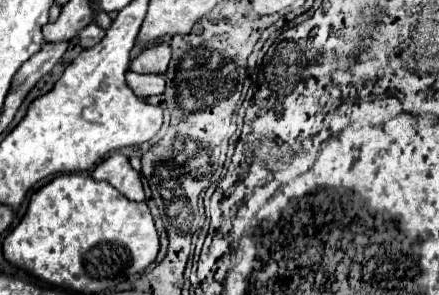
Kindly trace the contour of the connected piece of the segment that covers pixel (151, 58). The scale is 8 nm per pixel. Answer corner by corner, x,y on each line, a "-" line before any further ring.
157,44
153,48
143,50
131,64
133,72
139,74
165,74
167,64
171,60
169,44

